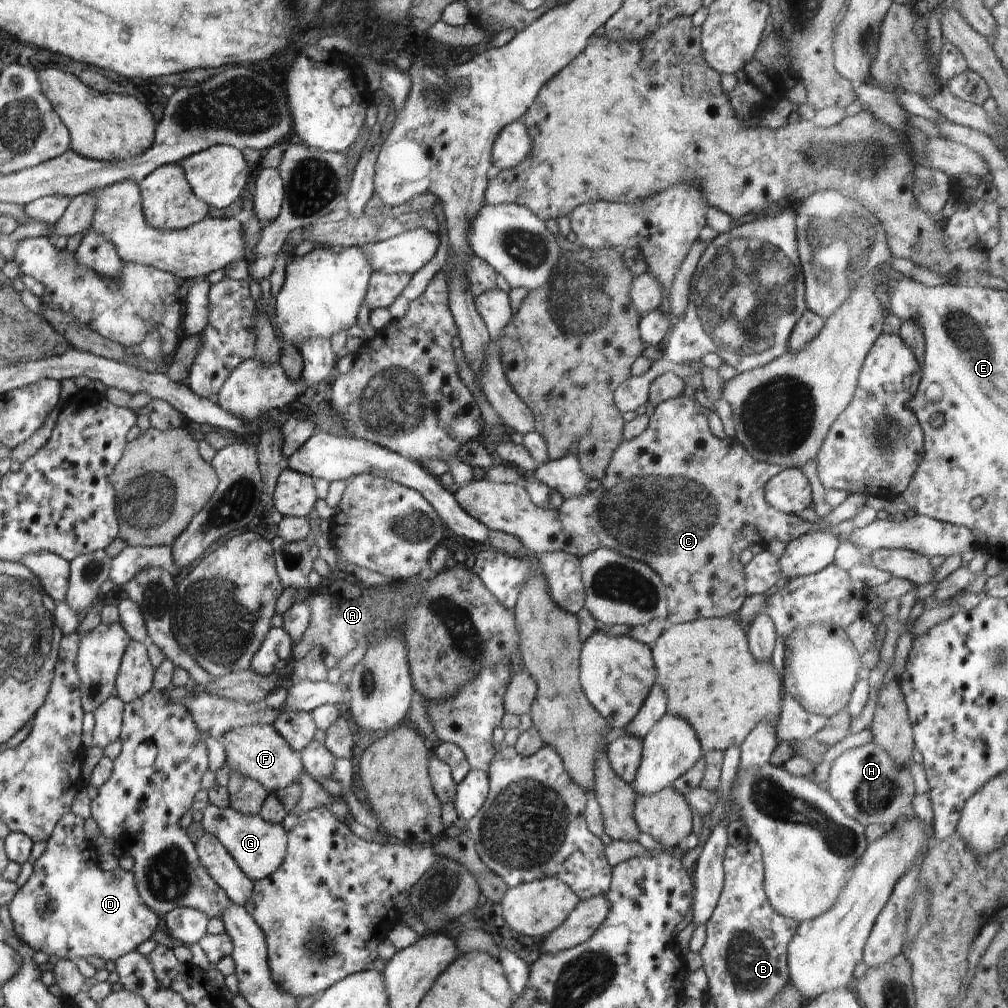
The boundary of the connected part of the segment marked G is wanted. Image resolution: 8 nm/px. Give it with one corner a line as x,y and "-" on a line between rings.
208,805
203,810
202,826
206,833
214,835
226,848
226,851
234,858
243,874
250,880
258,881
270,877
284,861
287,852
288,834
283,824
272,824
262,820
259,814
256,816
244,816
231,807
224,809

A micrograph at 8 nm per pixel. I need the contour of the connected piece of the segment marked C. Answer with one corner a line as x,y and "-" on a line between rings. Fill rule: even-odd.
682,393
679,397
668,399
656,405
655,408
656,412
654,412
649,420
648,428
637,438
634,438
634,440
625,440
622,442
614,454
612,454
610,466
606,468
605,476
601,479
601,486
598,486
596,490
588,492
588,494
582,495
580,498
573,497
572,499
561,501
557,509
545,510
535,506
529,498
527,490
519,484
488,482
488,480
473,480
467,483
466,486
460,486
454,495
456,501
466,514
470,514
480,524
484,524
485,528
488,528
490,531
502,531
516,536
516,538
520,538
520,542
522,542
522,545
527,551
532,551
535,554
567,551
569,554
574,554
580,558
595,552
598,548
612,548
612,550
616,550
616,552
620,552
624,556
645,562
658,574
664,584
667,596
667,623
671,625
689,623
701,618
735,617
737,615
737,612
740,611
748,596
745,584
745,566
740,562
740,555
745,548
749,548
755,544
766,546
771,540
779,540
788,545
792,540
802,537
809,532
827,530
829,526
838,528
841,522
854,518
860,512
860,508
866,506
868,498
864,494
848,494
848,497
840,506
834,508
828,516
818,519
818,522
814,524
801,519
798,515
785,514
780,510
776,510
768,502
765,502
764,484
772,476
776,476
778,472
785,470
784,467
771,465
763,461
759,462
751,458
750,454
747,454
746,450
742,447
742,444
731,437
731,435
724,438
724,440
716,438
710,431
708,424
709,407
701,398
690,398

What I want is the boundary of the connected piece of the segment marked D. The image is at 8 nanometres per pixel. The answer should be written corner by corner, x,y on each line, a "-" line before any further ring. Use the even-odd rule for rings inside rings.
74,812
67,813
58,822
53,836
46,842
48,845
46,851
33,865
32,876
10,902
10,919
16,936
36,952
44,952
49,957
58,956
64,960
94,955
105,961
116,962
118,958
136,950
136,946
140,946
144,940
152,936
152,932
158,926
158,916
145,906
130,870
118,868
116,872
111,873
110,870
106,870
106,866
102,866
102,852
97,850
95,844
86,840
84,823
85,819
-
41,899
46,899
44,904
46,908
50,904
56,906
52,910
50,908
38,910

